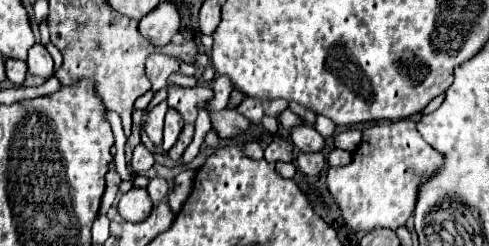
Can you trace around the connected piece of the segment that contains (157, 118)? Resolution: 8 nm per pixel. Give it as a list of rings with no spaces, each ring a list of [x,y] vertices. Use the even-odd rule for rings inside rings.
[[[164,100],[164,102],[160,102],[158,106],[154,106],[148,112],[146,122],[144,122],[144,130],[146,130],[148,138],[152,140],[152,144],[156,144],[156,146],[160,146],[160,142],[162,142],[162,128],[164,128],[164,114],[166,114],[166,110],[168,110],[168,104]]]

